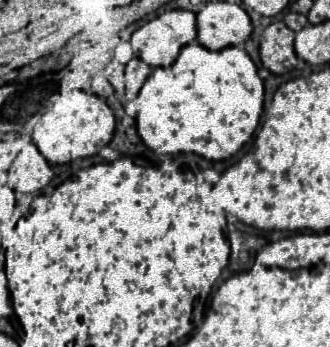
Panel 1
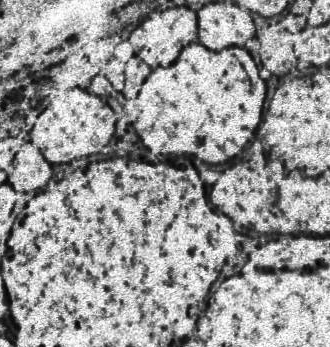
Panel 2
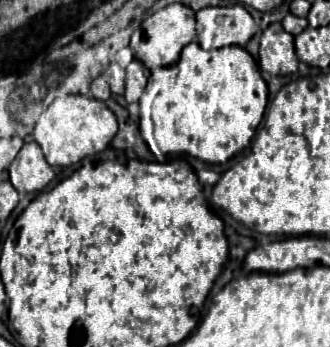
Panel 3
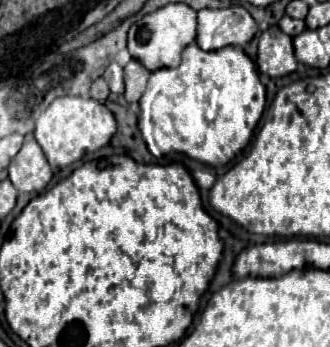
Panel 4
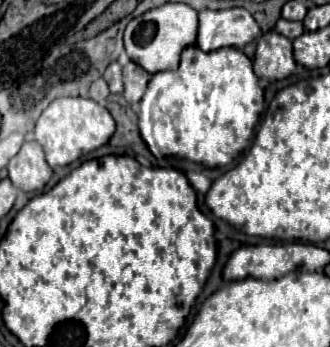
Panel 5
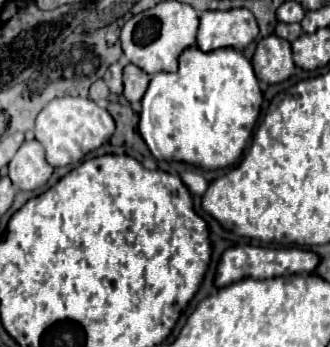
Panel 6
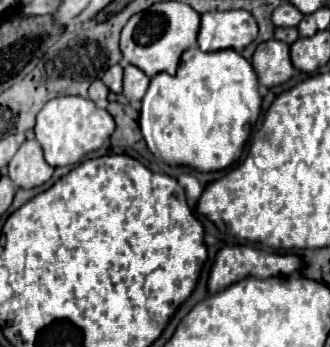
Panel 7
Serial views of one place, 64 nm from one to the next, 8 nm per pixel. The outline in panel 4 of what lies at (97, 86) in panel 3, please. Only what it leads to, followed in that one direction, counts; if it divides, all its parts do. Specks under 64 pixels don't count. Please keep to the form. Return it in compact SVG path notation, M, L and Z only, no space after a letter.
M98 78L98 80L94 80L94 82L92 82L90 96L92 96L94 100L98 100L98 102L106 102L108 94L110 94L110 90L108 90L108 84L106 84L106 80L104 80L104 78Z

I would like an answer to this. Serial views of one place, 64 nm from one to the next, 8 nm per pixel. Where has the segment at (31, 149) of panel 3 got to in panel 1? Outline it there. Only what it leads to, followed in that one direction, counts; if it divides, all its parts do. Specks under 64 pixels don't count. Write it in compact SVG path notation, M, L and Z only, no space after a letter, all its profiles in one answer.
M26 142L8 172L8 186L16 192L30 194L48 186L52 176L54 172L40 150L32 142Z

